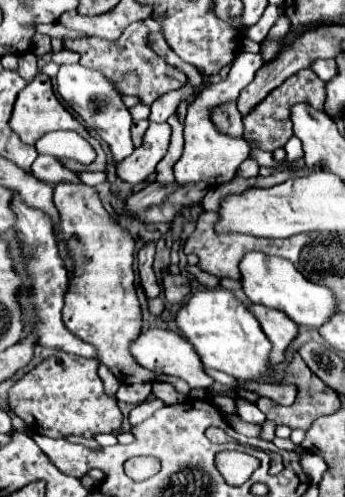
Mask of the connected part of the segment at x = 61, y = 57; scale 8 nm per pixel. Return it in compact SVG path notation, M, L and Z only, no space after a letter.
M62 49L62 51L58 51L58 53L52 55L52 61L56 65L62 65L62 63L78 63L78 59L80 59L78 53L74 53L70 49Z

